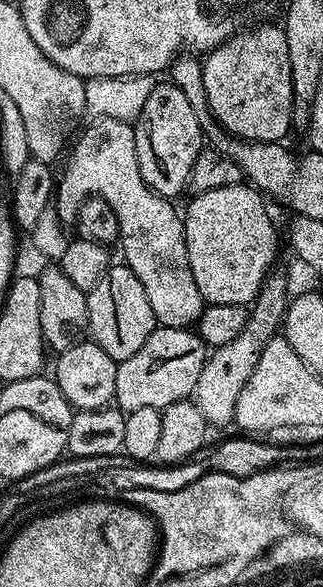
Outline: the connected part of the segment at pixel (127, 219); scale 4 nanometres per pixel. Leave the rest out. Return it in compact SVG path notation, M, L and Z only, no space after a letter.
M96 118L93 123L81 132L80 139L78 134L71 143L68 163L59 173L54 192L57 214L62 222L70 224L88 197L106 200L106 204L114 208L114 216L118 216L118 242L124 245L123 261L136 273L138 280L142 280L157 323L185 328L199 323L206 303L202 292L198 292L198 284L194 284L194 272L190 272L181 211L176 211L169 199L154 193L146 180L142 180L133 123L113 118Z

